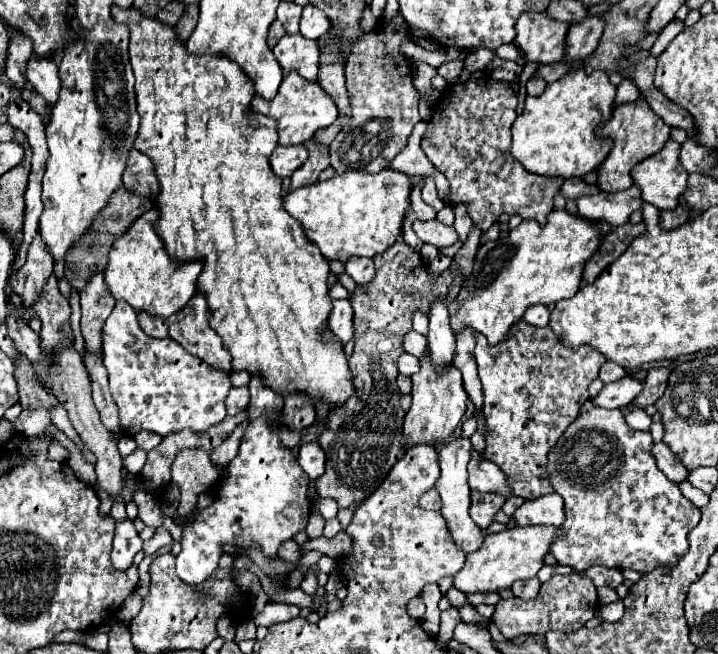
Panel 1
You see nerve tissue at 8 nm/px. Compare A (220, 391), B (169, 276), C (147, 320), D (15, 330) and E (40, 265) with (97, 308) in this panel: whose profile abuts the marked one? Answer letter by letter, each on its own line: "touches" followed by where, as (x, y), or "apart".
A: touches (102, 328)
B: touches (108, 288)
C: apart
D: apart
E: apart

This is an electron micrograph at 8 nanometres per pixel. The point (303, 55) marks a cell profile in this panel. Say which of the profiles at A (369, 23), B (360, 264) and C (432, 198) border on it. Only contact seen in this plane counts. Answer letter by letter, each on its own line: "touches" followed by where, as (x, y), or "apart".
A: apart
B: apart
C: apart

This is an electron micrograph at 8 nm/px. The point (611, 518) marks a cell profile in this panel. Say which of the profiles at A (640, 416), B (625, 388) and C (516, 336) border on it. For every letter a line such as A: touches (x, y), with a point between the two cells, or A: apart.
A: touches (629, 424)
B: touches (607, 408)
C: touches (551, 448)

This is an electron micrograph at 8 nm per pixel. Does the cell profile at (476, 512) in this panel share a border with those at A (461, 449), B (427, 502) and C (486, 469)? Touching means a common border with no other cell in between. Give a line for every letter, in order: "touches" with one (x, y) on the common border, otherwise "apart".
A: touches (470, 516)
B: apart
C: touches (490, 492)

